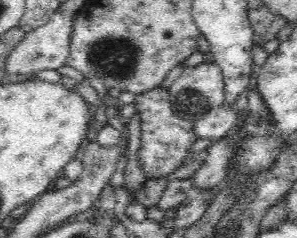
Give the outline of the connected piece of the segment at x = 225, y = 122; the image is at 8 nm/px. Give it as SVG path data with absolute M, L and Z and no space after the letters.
M224 104L208 111L201 119L194 122L194 135L199 139L220 139L227 131L237 127L239 123L238 109L229 109Z

